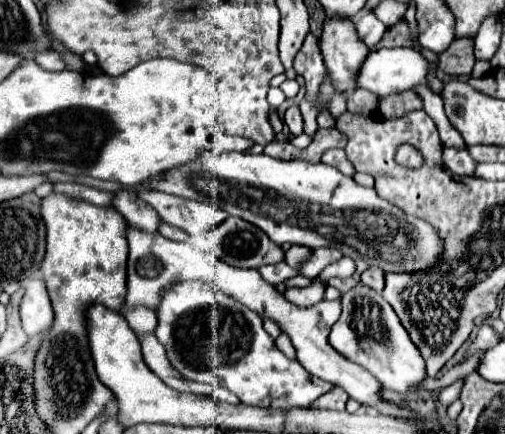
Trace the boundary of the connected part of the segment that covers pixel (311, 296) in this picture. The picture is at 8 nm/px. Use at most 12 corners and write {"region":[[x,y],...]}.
{"region":[[314,277],[306,287],[288,287],[290,301],[309,307],[324,300],[324,283]]}

